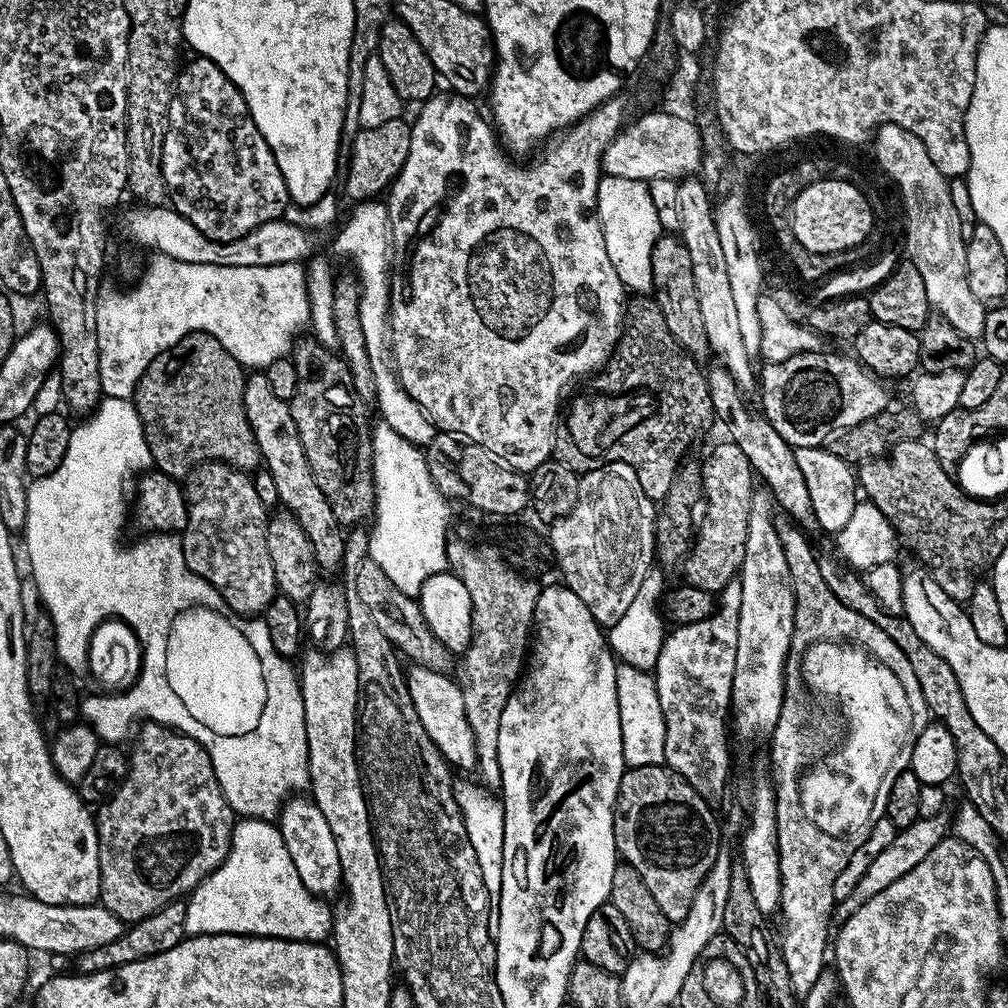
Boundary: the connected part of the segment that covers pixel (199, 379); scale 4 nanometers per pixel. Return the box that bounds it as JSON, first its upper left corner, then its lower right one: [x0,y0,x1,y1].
[134,332,261,478]

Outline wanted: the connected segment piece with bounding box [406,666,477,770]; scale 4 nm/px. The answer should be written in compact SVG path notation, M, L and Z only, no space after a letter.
M409 667L406 672L410 698L414 702L414 710L418 710L418 718L430 734L430 738L438 746L453 769L477 767L476 739L470 730L470 722L466 718L464 691L451 675L435 673L422 667Z

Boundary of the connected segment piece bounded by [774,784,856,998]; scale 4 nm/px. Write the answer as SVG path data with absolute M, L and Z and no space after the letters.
M775 784L776 790L776 845L780 867L780 907L778 916L784 919L784 933L779 933L780 952L786 962L786 970L792 979L797 997L803 998L822 971L826 968L824 955L830 952L828 916L833 915L838 903L836 879L842 874L850 854L854 854L854 842L830 842L822 838L822 832L812 832L812 826L804 822L804 816L796 802L794 784Z

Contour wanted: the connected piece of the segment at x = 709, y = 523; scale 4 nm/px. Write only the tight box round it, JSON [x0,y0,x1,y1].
[682,442,754,594]

